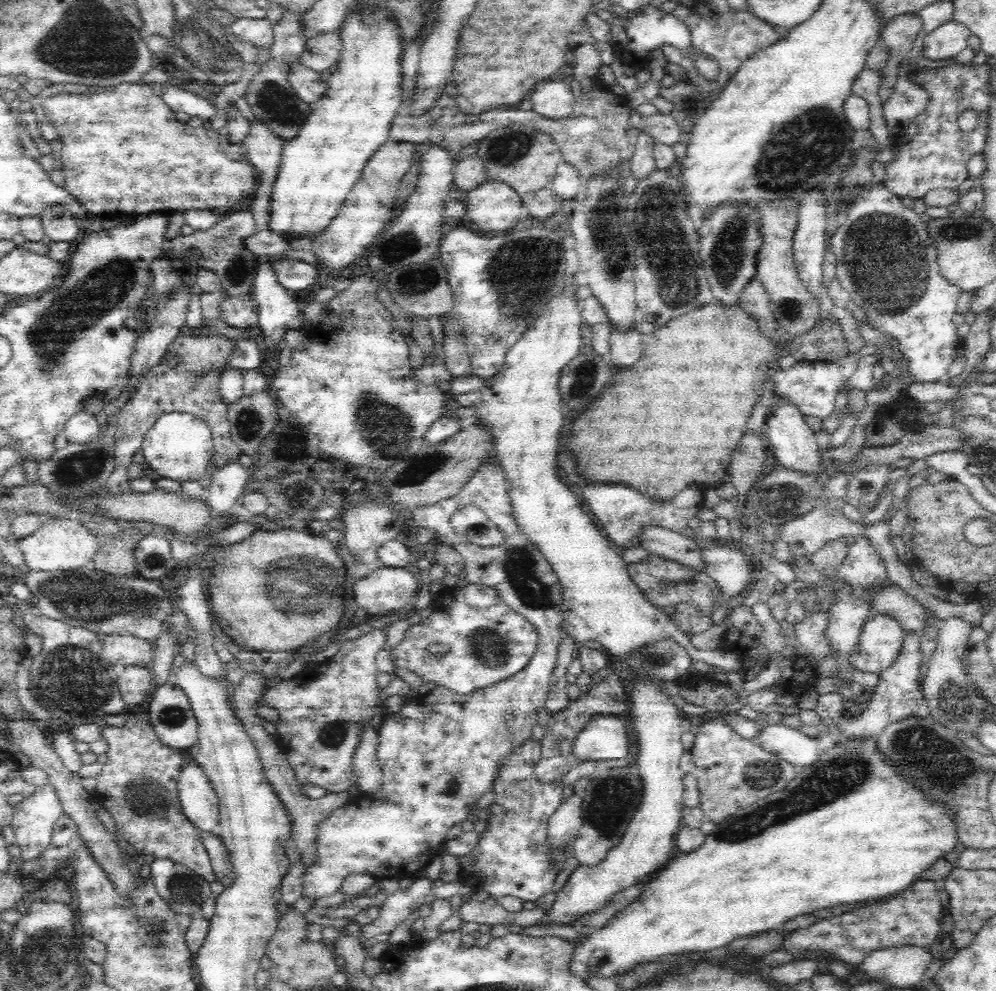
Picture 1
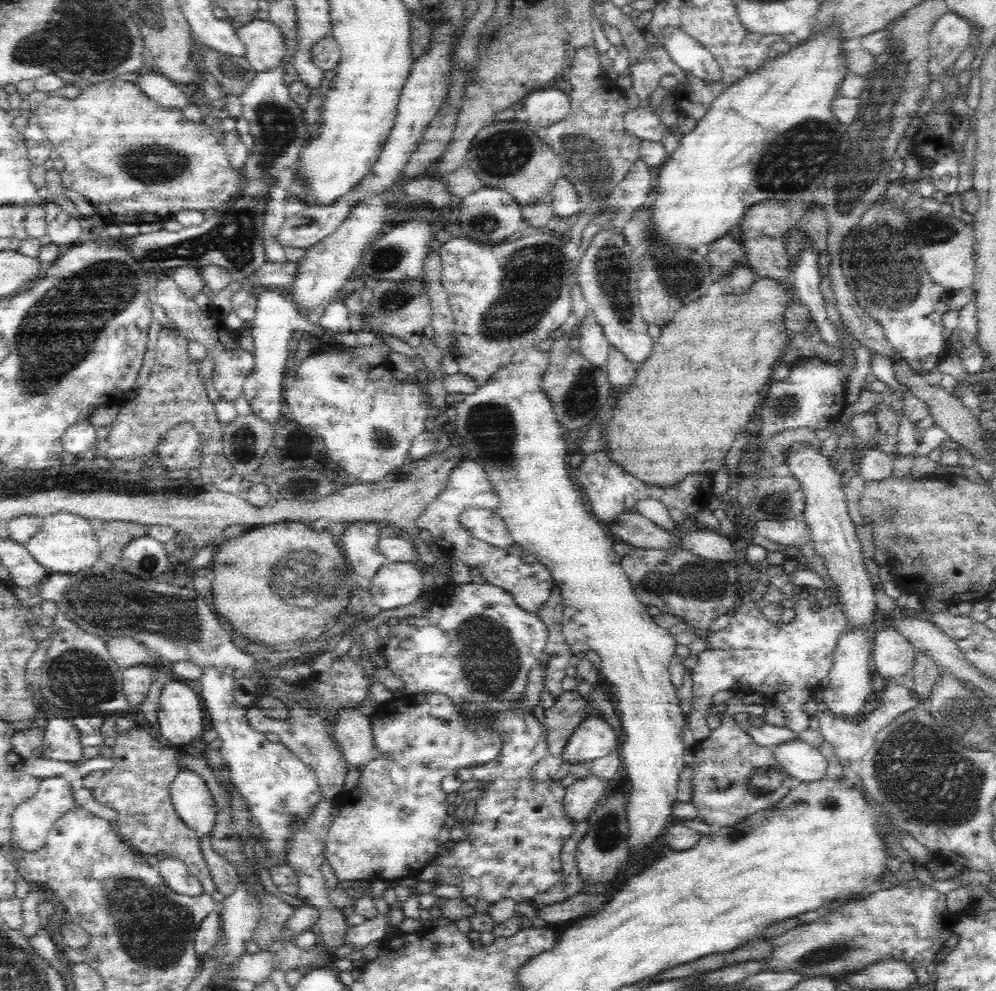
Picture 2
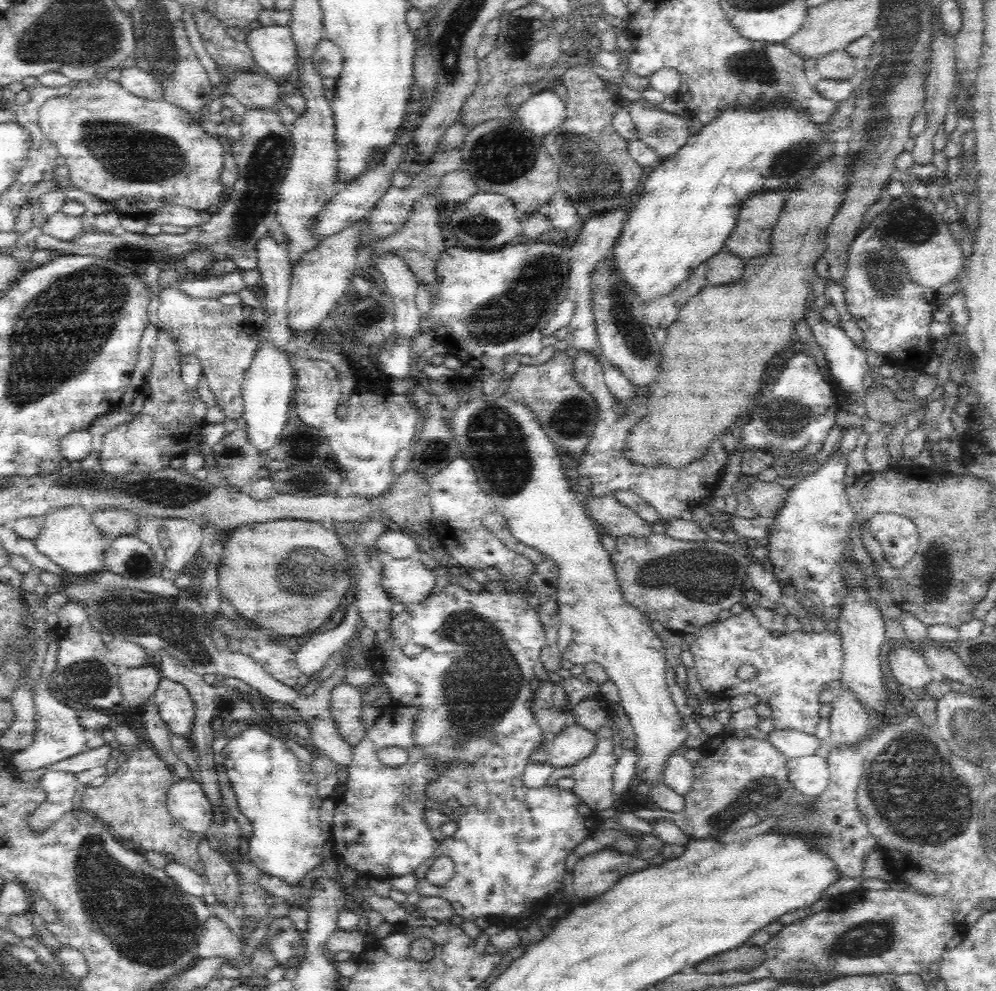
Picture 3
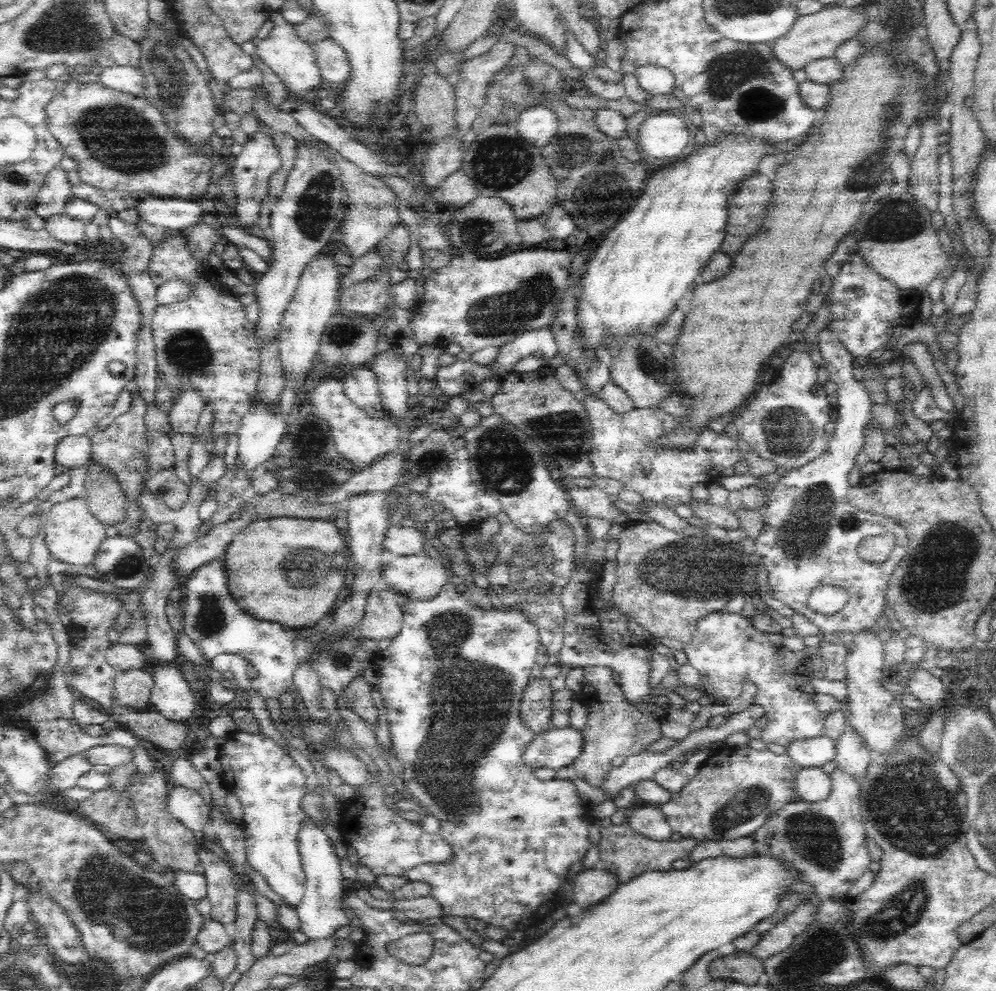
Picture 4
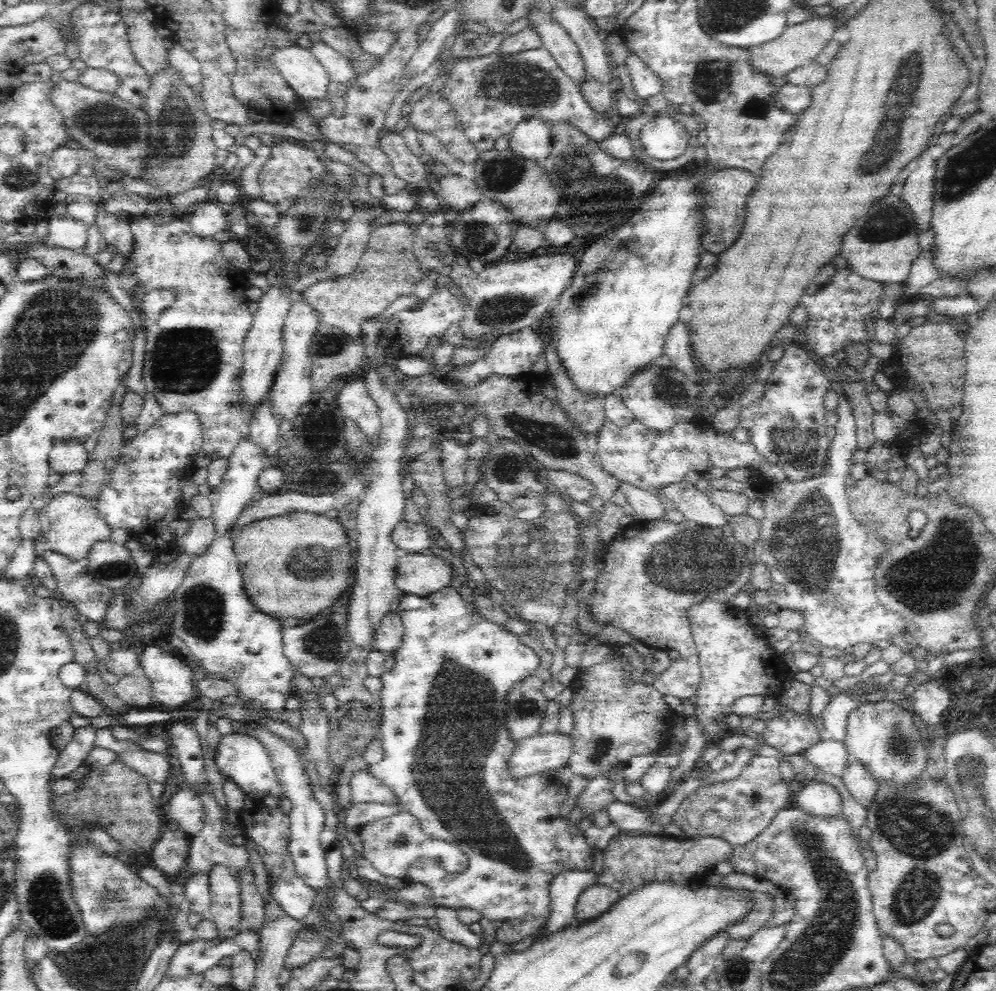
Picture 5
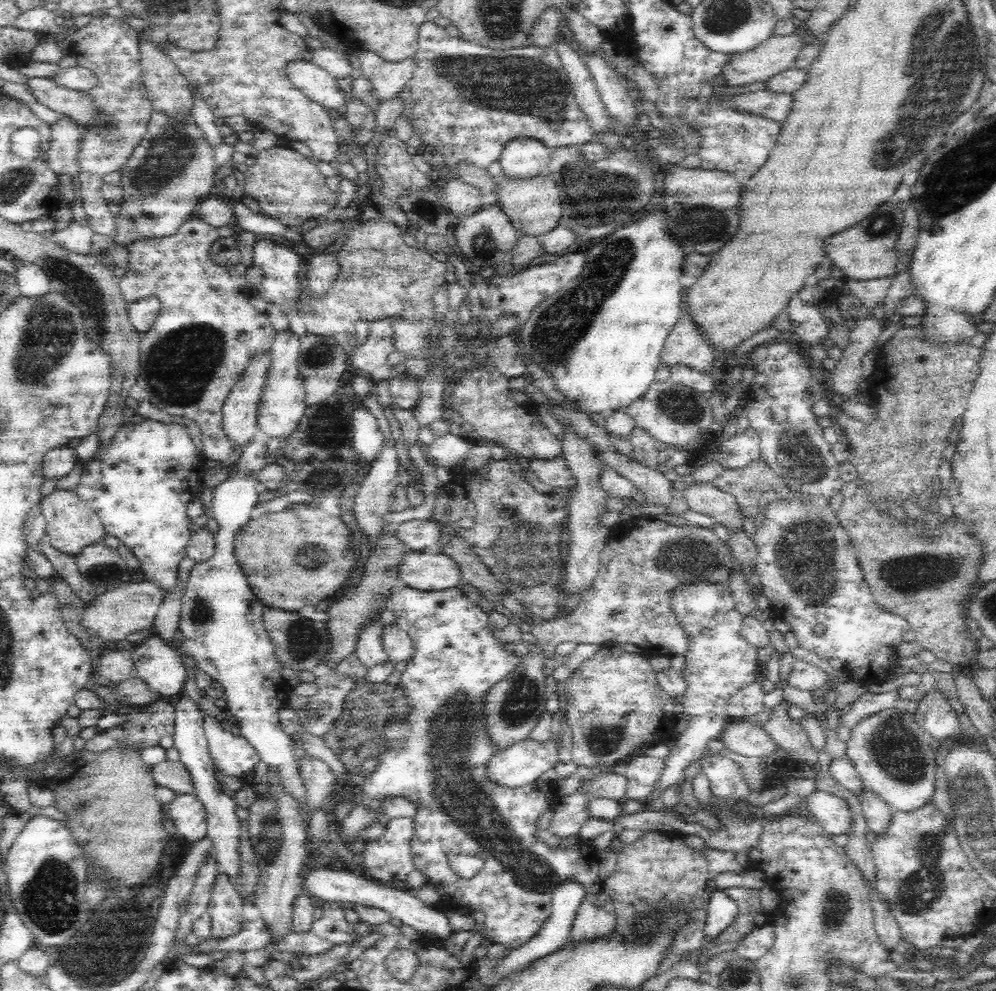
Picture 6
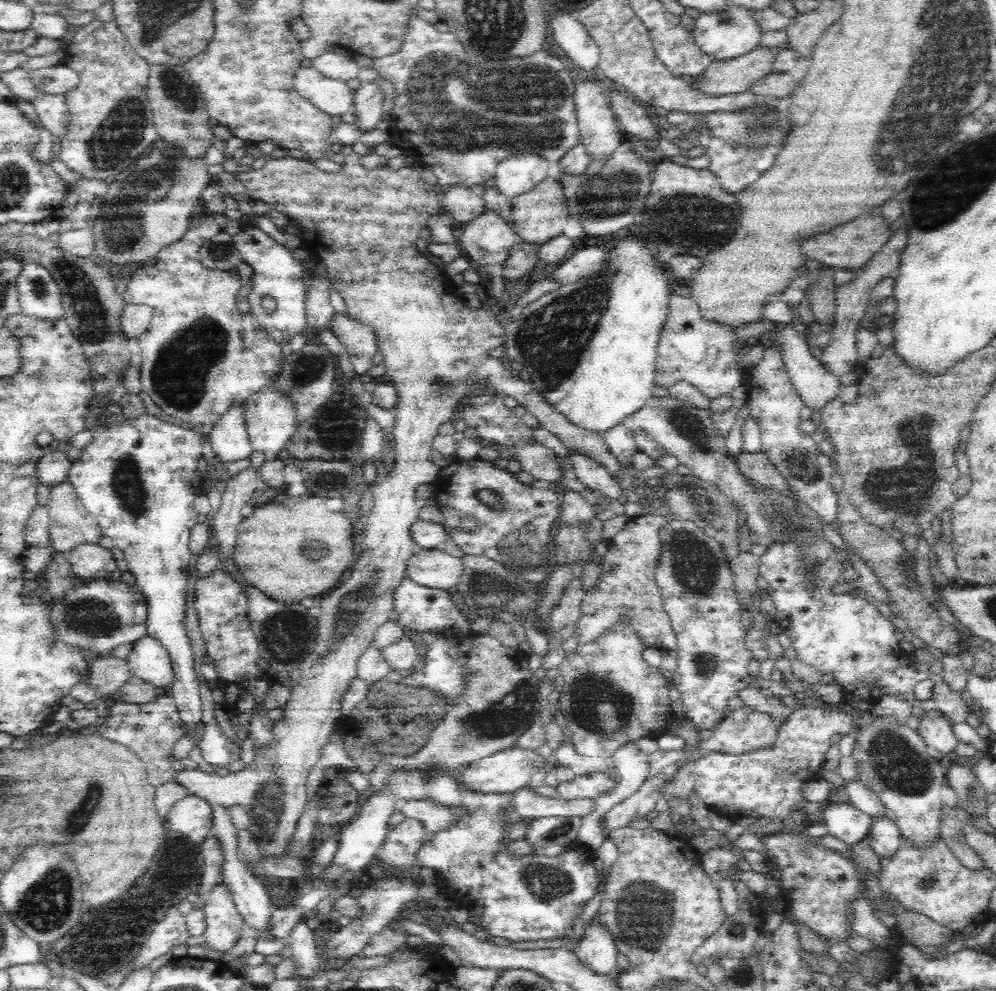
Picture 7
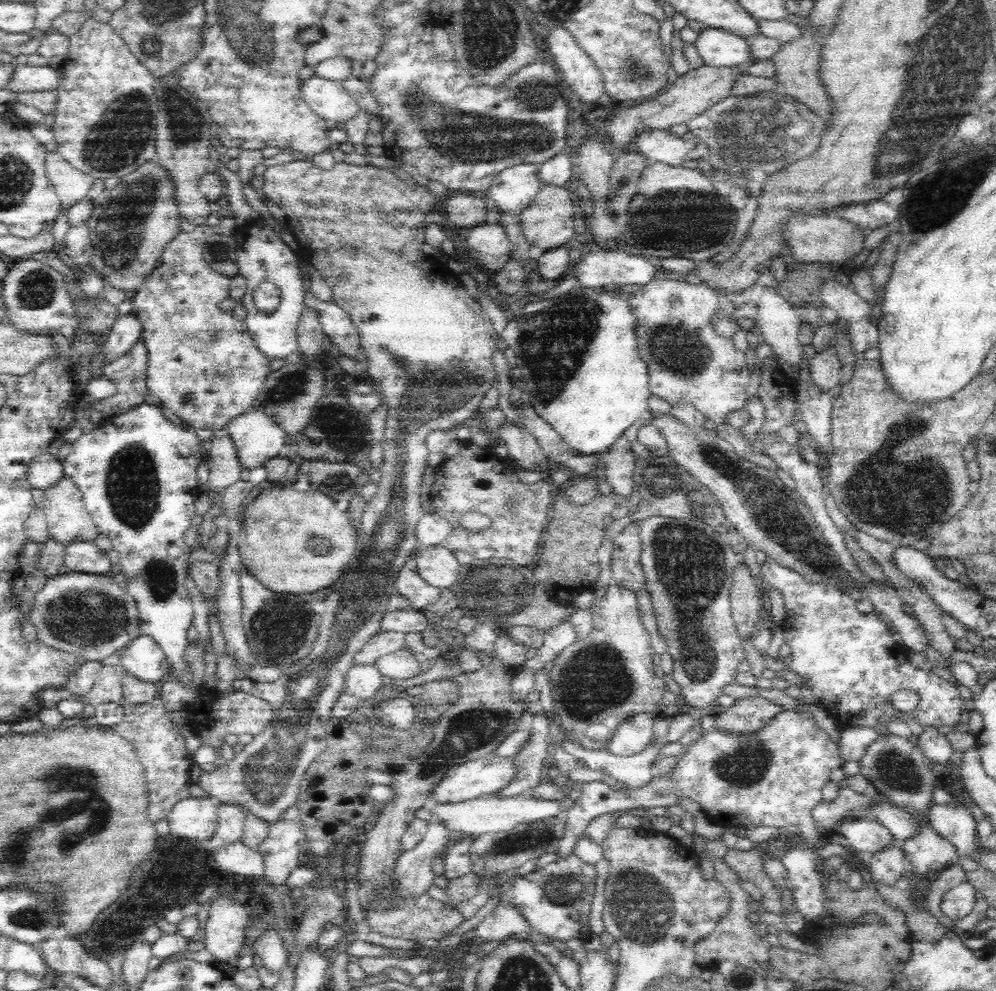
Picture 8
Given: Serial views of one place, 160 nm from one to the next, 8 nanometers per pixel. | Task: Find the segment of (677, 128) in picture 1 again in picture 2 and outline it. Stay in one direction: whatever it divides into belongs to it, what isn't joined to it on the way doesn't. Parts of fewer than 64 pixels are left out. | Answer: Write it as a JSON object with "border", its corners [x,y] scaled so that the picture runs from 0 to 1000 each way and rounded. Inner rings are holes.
{"border":[[[641,109],[628,115],[627,132],[643,142],[665,142],[670,128],[653,109]]]}

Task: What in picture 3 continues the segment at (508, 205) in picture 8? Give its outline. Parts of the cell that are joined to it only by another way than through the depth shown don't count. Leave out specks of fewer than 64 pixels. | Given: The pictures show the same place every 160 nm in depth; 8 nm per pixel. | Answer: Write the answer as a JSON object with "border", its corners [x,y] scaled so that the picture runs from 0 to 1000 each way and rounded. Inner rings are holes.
{"border":[[[542,88],[534,99],[521,107],[516,118],[530,134],[546,139],[566,124],[569,115],[567,106],[555,90]]]}

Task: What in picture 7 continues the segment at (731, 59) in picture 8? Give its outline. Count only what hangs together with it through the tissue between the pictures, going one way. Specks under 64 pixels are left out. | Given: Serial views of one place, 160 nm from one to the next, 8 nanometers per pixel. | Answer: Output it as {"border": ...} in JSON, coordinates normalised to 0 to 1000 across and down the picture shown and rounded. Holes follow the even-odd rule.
{"border":[[[733,5],[727,12],[724,13],[704,14],[698,20],[698,25],[694,35],[697,37],[697,40],[702,46],[704,52],[709,53],[714,59],[714,61],[730,62],[733,60],[738,60],[742,57],[750,54],[762,46],[762,40],[765,32],[763,32],[761,23],[757,21],[755,13],[757,12],[748,9],[747,7]]]}

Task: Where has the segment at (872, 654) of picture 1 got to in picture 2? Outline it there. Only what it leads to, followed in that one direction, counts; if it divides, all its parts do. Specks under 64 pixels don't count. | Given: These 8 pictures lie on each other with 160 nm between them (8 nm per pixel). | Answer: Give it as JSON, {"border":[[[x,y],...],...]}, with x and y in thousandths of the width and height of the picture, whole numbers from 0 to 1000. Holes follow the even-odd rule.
{"border":[[[899,632],[889,633],[878,644],[878,664],[874,673],[890,685],[915,678],[922,660],[916,650]]]}

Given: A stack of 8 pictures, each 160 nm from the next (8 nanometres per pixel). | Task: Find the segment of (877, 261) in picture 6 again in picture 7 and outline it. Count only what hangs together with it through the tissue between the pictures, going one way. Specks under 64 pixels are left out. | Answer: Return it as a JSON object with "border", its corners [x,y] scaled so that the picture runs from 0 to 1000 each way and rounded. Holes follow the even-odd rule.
{"border":[[[884,217],[867,218],[867,220],[857,220],[853,224],[847,224],[845,228],[835,230],[833,234],[825,234],[821,238],[815,238],[805,244],[803,253],[809,262],[821,263],[829,269],[836,271],[849,271],[858,273],[865,270],[880,254],[888,249],[888,246],[895,240],[893,229],[888,225],[888,220]]]}

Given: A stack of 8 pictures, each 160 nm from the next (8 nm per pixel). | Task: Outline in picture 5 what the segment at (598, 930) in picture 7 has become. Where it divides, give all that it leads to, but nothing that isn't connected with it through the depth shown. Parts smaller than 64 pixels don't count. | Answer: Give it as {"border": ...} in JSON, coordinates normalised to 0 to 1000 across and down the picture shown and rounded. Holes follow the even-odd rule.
{"border":[[[592,893],[582,904],[577,914],[581,932],[595,929],[610,920],[622,907],[616,897],[606,893]]]}

